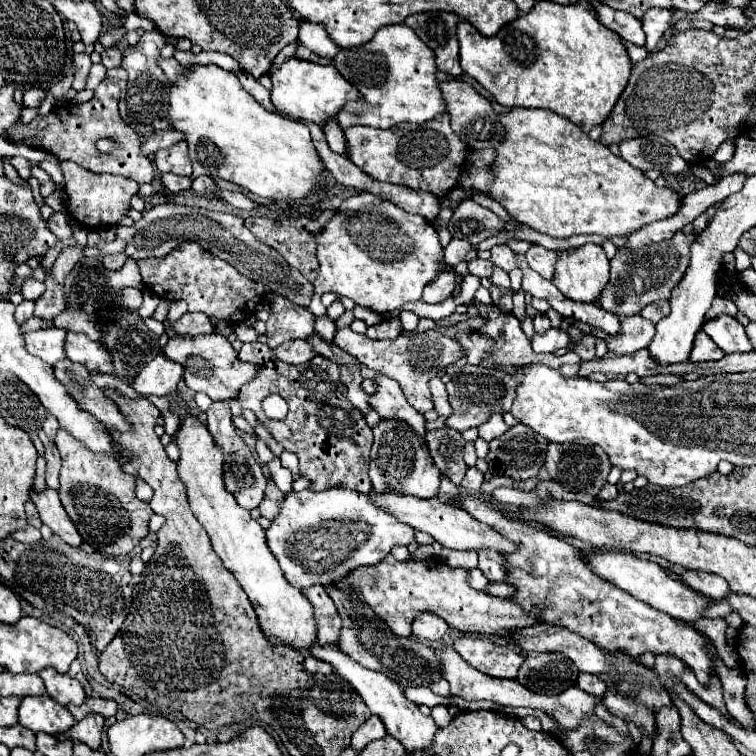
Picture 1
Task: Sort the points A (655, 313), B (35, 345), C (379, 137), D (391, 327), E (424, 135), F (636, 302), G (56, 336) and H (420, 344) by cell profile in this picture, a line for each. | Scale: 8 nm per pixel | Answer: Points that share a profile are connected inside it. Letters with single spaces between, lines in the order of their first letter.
A
B G
C E
D
F
H

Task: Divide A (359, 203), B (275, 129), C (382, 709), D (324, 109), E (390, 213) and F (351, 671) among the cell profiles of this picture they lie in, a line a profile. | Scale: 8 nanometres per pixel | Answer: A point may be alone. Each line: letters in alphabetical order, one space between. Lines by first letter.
A E
B
C F
D

